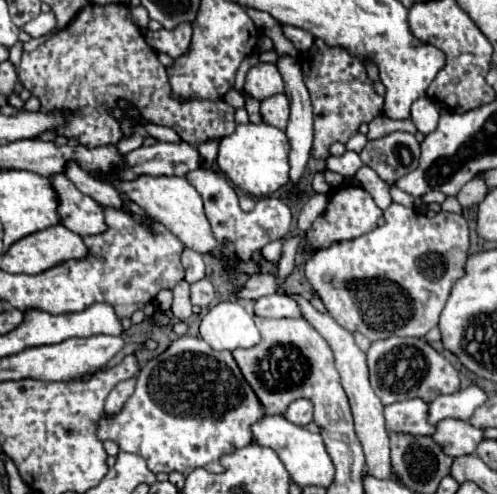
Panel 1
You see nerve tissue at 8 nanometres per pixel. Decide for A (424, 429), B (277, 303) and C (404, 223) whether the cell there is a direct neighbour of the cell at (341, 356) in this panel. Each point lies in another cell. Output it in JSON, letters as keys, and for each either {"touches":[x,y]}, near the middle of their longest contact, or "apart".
{"A":{"touches":[384,419]},"B":{"touches":[298,304]},"C":{"touches":[339,324]}}

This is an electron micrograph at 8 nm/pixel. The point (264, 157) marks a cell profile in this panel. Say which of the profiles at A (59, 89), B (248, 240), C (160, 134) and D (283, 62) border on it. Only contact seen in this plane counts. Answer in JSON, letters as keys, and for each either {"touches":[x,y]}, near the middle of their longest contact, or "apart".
{"A":{"touches":[230,133]},"B":{"touches":[228,180]},"C":"apart","D":{"touches":[288,157]}}

